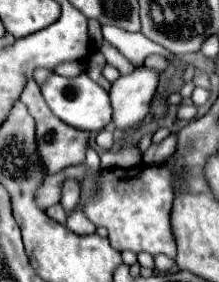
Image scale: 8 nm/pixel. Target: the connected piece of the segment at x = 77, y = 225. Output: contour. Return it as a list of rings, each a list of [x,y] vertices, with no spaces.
[[[78,205],[76,211],[68,215],[66,227],[68,227],[72,233],[76,233],[76,235],[92,235],[92,233],[96,231],[96,227],[94,227],[94,225],[84,217],[84,213],[80,213],[80,211],[82,211],[82,205]]]

